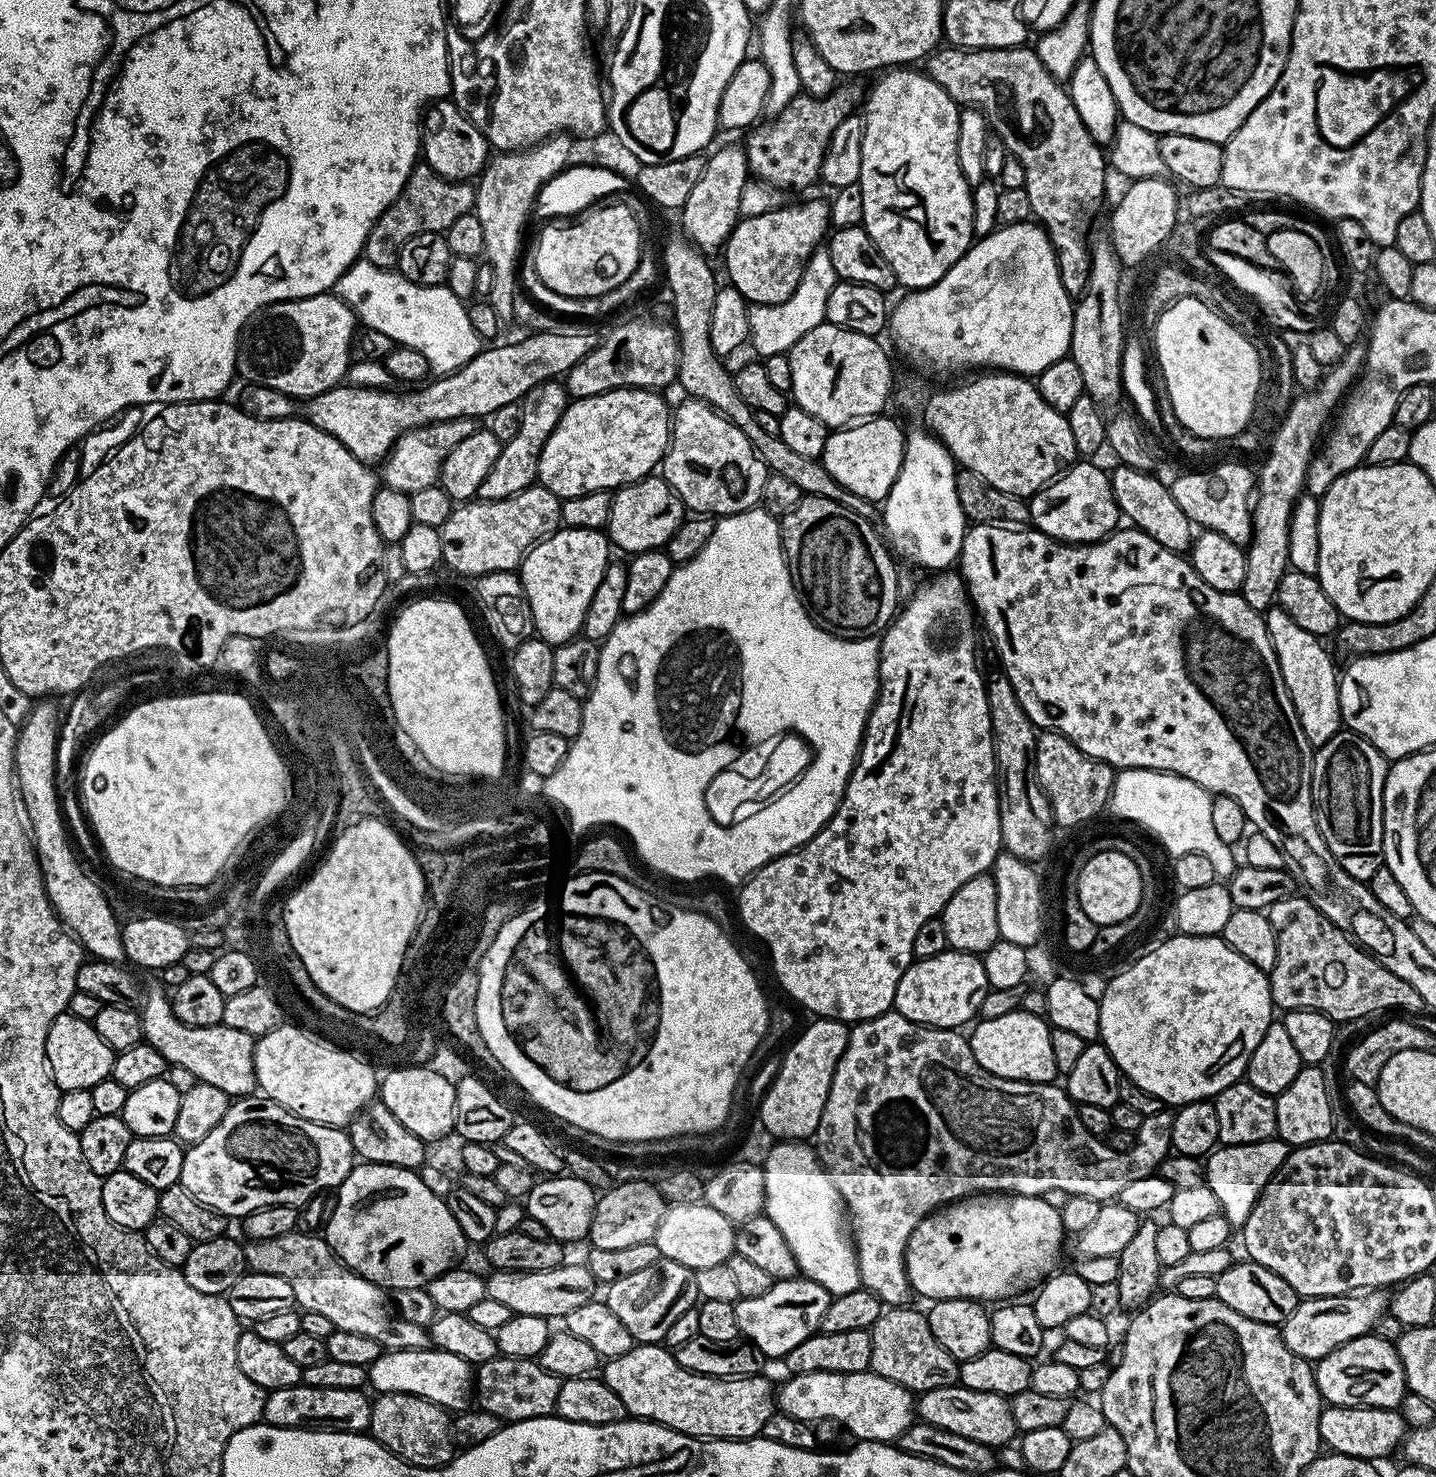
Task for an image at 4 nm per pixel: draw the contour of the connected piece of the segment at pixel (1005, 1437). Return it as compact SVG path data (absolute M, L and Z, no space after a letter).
M961 1383L919 1393L916 1414L925 1424L950 1430L950 1434L962 1434L962 1438L982 1442L982 1446L993 1450L1001 1450L1000 1448L1006 1447L1012 1439L1013 1443L1018 1436L1009 1397L986 1390L970 1390Z

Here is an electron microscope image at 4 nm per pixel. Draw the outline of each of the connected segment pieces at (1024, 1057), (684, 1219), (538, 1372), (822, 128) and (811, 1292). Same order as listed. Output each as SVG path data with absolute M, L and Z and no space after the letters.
M1017 1010L1002 1014L1002 1018L980 1020L977 1025L968 1036L968 1044L978 1066L998 1078L1028 1080L1031 1084L1050 1084L1057 1079L1054 1050L1050 1047L1052 1028L1045 1017Z
M674 1204L665 1211L656 1231L655 1241L661 1257L690 1269L727 1264L736 1250L736 1228L709 1204Z
M498 1354L490 1362L479 1365L474 1378L474 1394L476 1402L479 1402L477 1405L483 1411L497 1416L502 1422L542 1418L543 1416L551 1416L556 1411L561 1379L559 1376L550 1374L535 1359L519 1360L513 1356Z
M837 86L829 96L796 96L769 119L769 124L761 123L747 133L748 144L743 145L743 150L749 173L773 190L808 188L817 183L832 132L838 130L838 122L857 111L861 100L862 92L844 86Z
M807 1278L775 1281L766 1294L736 1301L741 1337L758 1346L764 1357L782 1358L794 1350L798 1342L806 1342L806 1338L820 1331L822 1314L826 1314L826 1306L830 1306L832 1297L822 1286L818 1286L818 1282Z

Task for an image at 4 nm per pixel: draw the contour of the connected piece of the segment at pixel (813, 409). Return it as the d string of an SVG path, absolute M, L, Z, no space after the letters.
M827 322L810 330L787 353L792 375L790 396L795 407L814 414L829 430L881 415L887 409L888 395L893 395L894 384L892 388L892 364L880 342L877 337L854 334L854 330Z

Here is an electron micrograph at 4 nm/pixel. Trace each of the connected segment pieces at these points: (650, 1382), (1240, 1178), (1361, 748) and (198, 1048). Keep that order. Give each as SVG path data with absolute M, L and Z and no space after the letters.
M636 1344L626 1354L605 1359L602 1364L604 1384L610 1386L618 1398L622 1398L622 1406L626 1406L629 1417L651 1420L653 1424L705 1440L754 1440L763 1433L766 1422L770 1422L778 1408L774 1384L772 1388L766 1377L764 1374L731 1378L699 1376L683 1368L675 1355L660 1344Z
M1279 1138L1254 1142L1253 1144L1230 1144L1220 1146L1207 1157L1206 1183L1218 1198L1220 1211L1234 1226L1243 1226L1254 1210L1254 1202L1270 1178L1284 1164L1290 1151L1289 1145Z
M1347 730L1336 732L1330 742L1312 754L1312 814L1330 854L1356 882L1371 881L1384 864L1384 787L1389 767L1389 761L1372 743Z
M163 991L160 992L152 992L149 996L147 993L142 1000L140 1021L144 1027L146 1043L154 1046L154 1050L158 1050L158 1054L162 1054L169 1065L177 1064L190 1070L190 1074L194 1074L199 1083L218 1086L218 1090L226 1090L229 1098L253 1095L257 1091L254 1037L242 1030L227 1028L223 1023L205 1028L186 1026L186 1022L178 1022L172 1012L169 997Z

